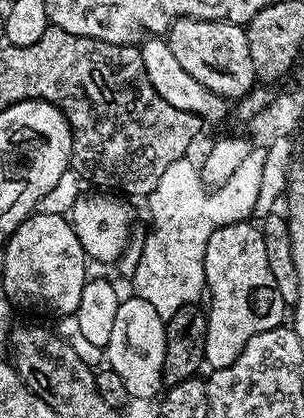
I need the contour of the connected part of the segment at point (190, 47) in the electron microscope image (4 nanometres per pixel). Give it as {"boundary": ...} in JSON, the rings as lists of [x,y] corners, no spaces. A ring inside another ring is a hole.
{"boundary":[[[182,18],[174,22],[165,37],[169,48],[173,48],[173,56],[177,56],[177,64],[181,64],[193,80],[205,84],[205,88],[215,94],[237,100],[257,85],[253,56],[249,56],[249,40],[243,26],[217,20]]]}

